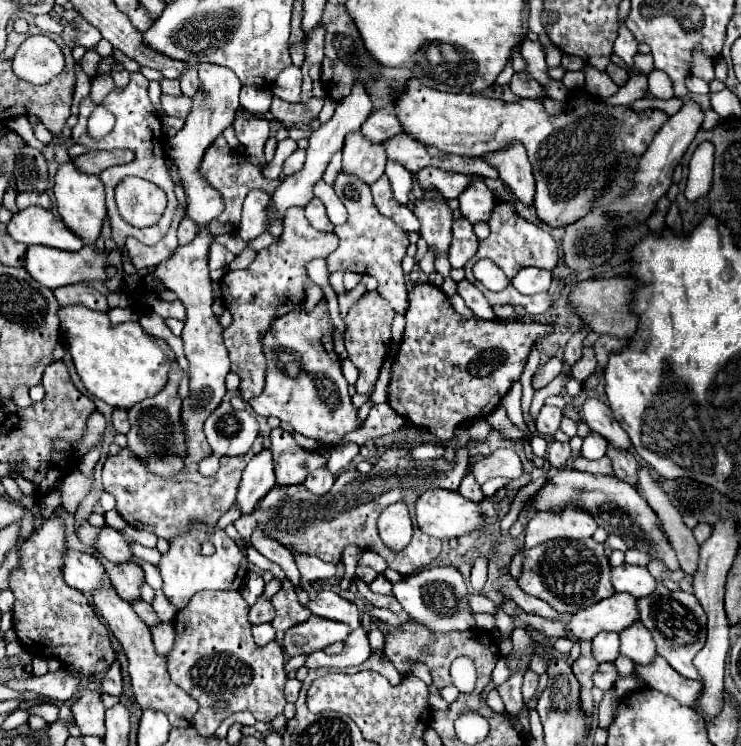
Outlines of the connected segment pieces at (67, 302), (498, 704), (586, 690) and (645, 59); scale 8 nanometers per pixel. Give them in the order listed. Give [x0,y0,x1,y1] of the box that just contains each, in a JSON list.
[[53,284,109,312],[487,690,505,714],[573,642,597,728],[635,54,653,74]]

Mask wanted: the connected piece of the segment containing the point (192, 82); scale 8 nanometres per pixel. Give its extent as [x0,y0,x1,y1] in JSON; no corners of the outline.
[179,66,199,98]

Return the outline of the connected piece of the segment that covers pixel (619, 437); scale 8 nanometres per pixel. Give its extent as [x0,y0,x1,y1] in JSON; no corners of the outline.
[583,398,633,452]

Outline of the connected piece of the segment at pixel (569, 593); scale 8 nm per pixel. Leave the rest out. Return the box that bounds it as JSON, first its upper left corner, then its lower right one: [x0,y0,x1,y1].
[517,538,615,614]

